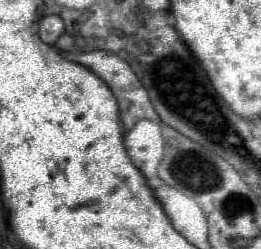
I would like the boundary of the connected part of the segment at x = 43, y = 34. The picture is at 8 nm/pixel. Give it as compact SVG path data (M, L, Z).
M44 16L38 24L38 34L46 44L54 44L62 32L64 32L64 20L60 16Z

